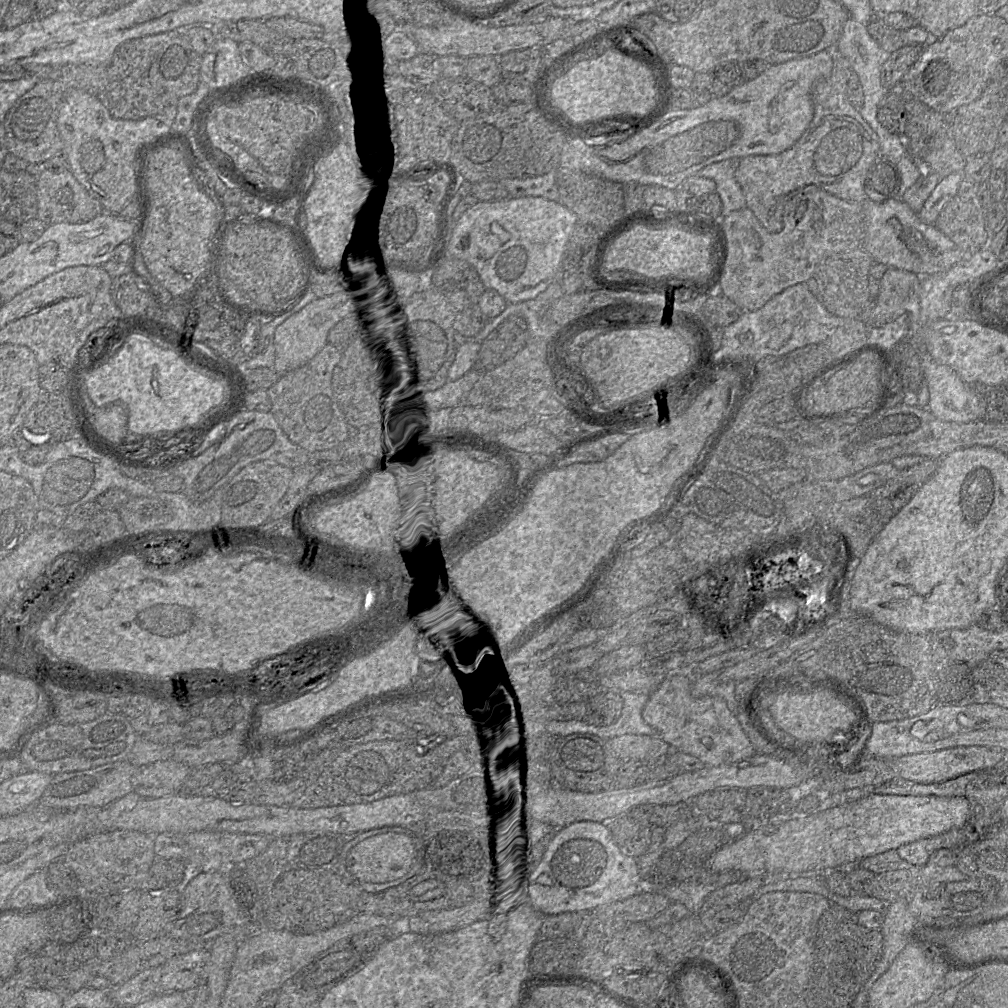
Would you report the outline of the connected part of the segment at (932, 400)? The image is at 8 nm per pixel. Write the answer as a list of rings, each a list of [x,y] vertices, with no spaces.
[[[920,341],[920,357],[924,380],[929,390],[928,410],[939,420],[946,422],[968,423],[984,420],[986,414],[985,397],[972,391],[961,377],[950,367],[939,364],[931,357]]]

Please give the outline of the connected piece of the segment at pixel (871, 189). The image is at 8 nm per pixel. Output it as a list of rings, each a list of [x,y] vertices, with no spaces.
[[[879,152],[864,181],[866,199],[884,202],[896,198],[900,185],[901,176],[897,166]]]

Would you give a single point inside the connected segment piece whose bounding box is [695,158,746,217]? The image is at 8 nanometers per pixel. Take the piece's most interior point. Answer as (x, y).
(731, 194)

